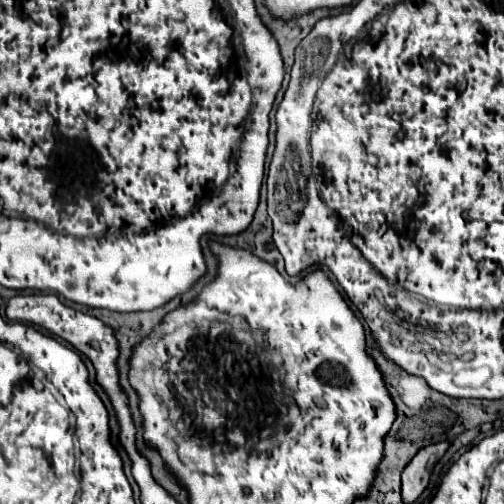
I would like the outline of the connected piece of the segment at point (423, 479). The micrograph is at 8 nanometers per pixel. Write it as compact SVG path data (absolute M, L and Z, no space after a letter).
M440 441L440 443L426 445L406 465L406 469L402 473L402 499L406 503L416 501L418 495L426 489L426 485L430 481L428 477L432 473L432 467L450 449L450 445L452 445L452 441Z

